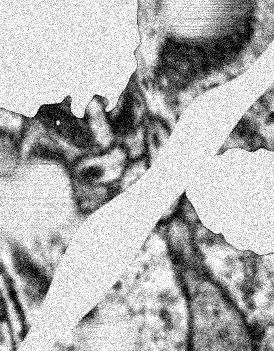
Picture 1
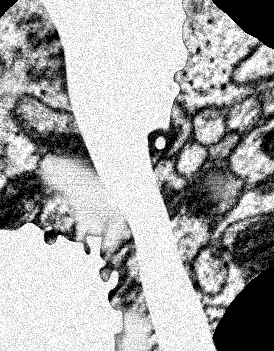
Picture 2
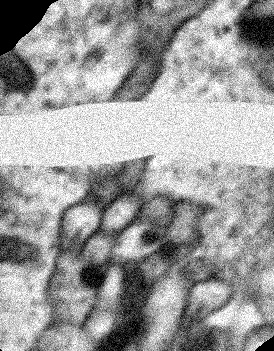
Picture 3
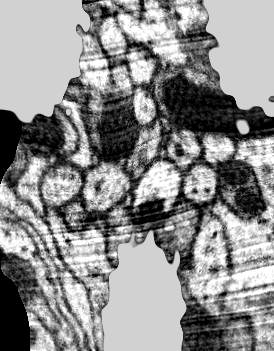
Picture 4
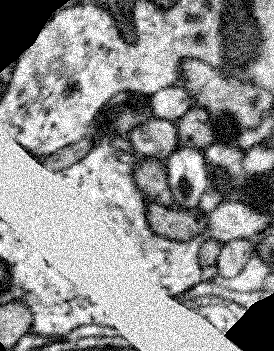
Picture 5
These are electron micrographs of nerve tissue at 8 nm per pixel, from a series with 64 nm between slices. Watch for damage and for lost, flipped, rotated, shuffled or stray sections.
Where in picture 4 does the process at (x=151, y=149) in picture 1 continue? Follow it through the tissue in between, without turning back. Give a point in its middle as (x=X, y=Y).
(x=219, y=148)

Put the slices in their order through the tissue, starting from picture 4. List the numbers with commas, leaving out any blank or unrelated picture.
4, 2, 5, 3, 1

